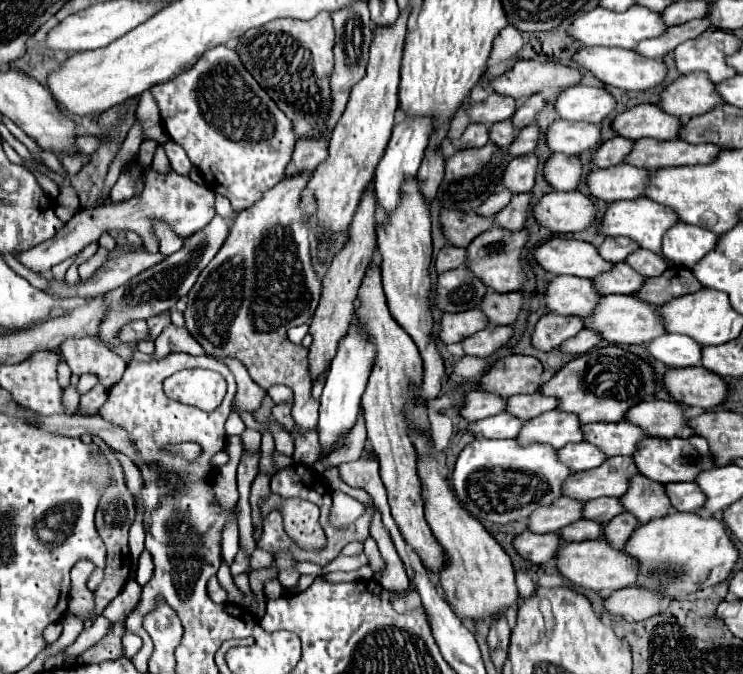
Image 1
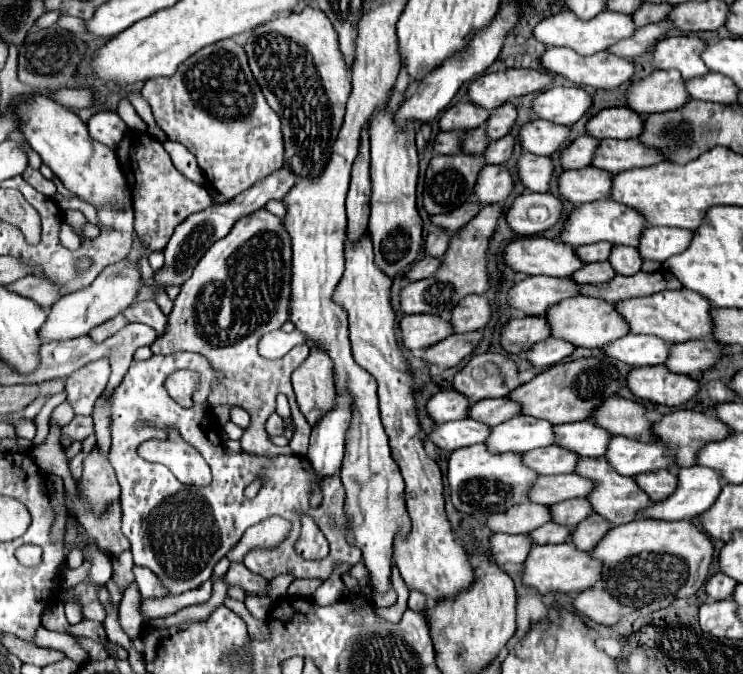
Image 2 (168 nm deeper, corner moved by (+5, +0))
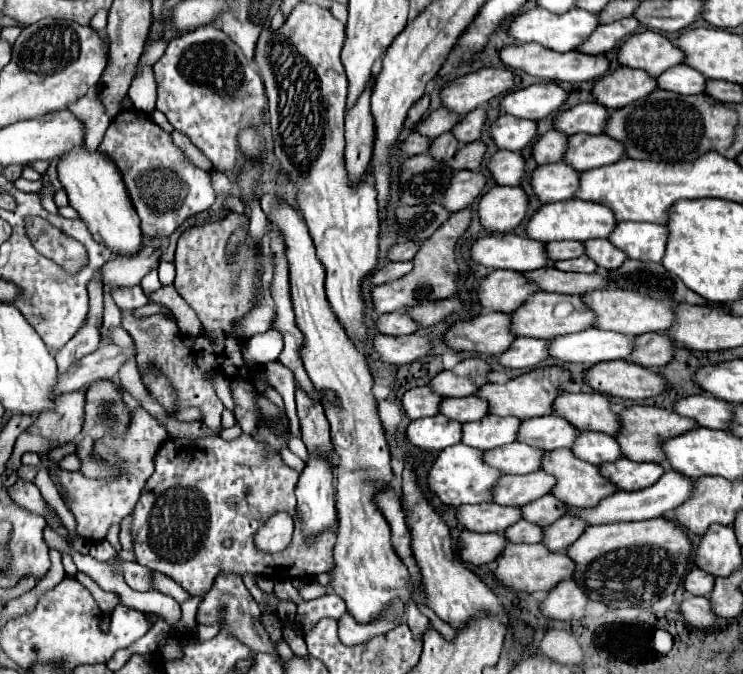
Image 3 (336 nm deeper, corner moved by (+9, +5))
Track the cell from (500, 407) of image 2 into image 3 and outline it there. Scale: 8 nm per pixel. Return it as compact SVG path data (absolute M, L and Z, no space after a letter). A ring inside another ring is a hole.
M466 396L466 398L446 398L438 406L438 414L458 420L458 422L474 422L478 418L484 418L488 414L488 402L484 402L478 396Z

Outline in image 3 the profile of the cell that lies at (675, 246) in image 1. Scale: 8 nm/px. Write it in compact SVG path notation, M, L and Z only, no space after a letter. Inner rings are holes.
M620 222L608 236L608 240L620 248L628 258L636 260L662 260L666 248L666 226L646 222Z

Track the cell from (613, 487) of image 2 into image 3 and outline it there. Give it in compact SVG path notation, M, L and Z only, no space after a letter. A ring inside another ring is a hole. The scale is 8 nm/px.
M568 448L546 452L540 468L556 478L550 494L570 506L594 506L594 502L600 502L606 494L616 492L616 488L598 474L594 464L578 462Z

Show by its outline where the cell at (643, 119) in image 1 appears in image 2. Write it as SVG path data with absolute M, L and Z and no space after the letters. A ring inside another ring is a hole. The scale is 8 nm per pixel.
M612 107L602 109L586 125L588 133L596 139L638 139L644 131L644 119L640 113L630 107Z

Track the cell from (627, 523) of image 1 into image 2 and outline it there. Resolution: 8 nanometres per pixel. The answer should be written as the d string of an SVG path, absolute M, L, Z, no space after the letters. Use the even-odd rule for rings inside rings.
M594 513L594 515L590 515L590 519L586 519L586 523L580 523L574 529L572 543L576 543L576 547L582 551L592 551L610 529L612 529L612 525L602 515Z

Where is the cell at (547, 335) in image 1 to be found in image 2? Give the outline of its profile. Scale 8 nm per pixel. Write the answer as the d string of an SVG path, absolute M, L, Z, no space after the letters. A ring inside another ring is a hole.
M524 317L524 319L512 319L508 325L504 325L502 331L502 347L508 353L524 353L530 351L532 345L536 345L542 339L548 339L552 335L548 319L544 317Z

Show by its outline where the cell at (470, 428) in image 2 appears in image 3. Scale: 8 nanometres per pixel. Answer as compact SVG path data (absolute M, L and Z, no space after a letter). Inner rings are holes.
M442 414L420 418L408 424L406 442L420 450L440 452L452 444L458 444L462 438L462 424L454 422Z

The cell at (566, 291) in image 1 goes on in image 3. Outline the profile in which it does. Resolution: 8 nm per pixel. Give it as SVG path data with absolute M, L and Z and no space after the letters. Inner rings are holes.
M492 270L482 278L478 288L478 302L486 310L510 314L518 308L532 292L538 292L538 286L528 284L522 274L512 270Z

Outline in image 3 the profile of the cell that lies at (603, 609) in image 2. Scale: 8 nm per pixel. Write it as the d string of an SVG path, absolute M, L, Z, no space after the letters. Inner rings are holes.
M564 580L548 592L540 602L540 612L546 618L554 620L580 620L586 608L586 594L574 580Z

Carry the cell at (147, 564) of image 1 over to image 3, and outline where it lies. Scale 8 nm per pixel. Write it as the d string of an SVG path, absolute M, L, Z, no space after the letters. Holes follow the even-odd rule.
M160 572L154 574L154 588L160 590L160 592L164 592L164 594L170 594L170 596L172 596L176 602L180 602L180 604L190 598L190 594L188 594L186 590L182 590L172 578L168 578L168 576L160 574Z

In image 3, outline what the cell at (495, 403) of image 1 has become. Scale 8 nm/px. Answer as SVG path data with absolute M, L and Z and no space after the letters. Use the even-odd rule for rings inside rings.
M428 386L412 388L402 396L402 410L410 420L434 416L434 414L438 414L440 400L442 398L438 394L434 394Z

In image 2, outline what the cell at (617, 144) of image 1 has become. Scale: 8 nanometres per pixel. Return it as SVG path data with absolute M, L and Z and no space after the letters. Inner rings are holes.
M590 135L578 137L570 147L566 147L562 151L562 167L564 169L584 169L584 167L592 165L598 145L600 145L600 141Z

